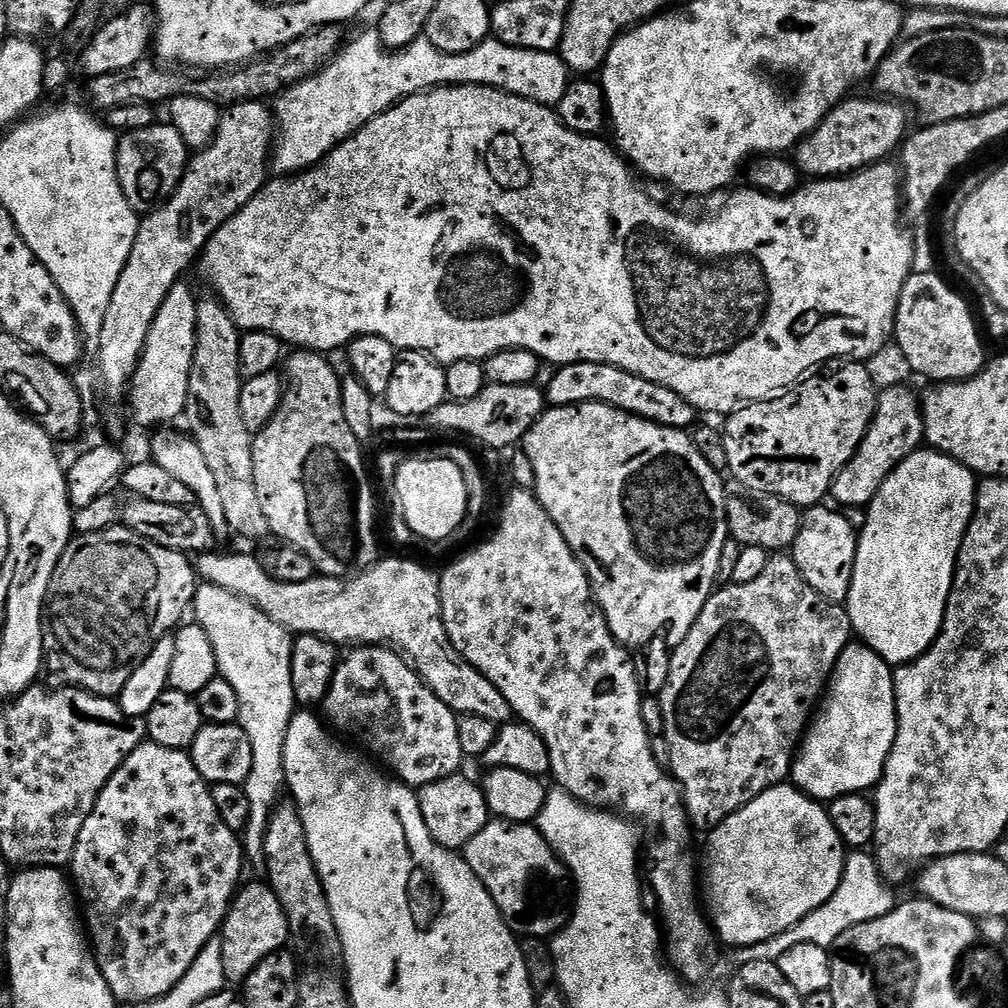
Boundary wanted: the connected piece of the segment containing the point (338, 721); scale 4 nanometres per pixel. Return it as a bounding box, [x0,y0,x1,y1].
[322,646,465,790]

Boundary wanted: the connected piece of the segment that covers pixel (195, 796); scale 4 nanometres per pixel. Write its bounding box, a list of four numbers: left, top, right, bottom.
[70,742,242,1006]

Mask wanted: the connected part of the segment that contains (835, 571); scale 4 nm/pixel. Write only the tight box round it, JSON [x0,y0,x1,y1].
[790,506,858,606]

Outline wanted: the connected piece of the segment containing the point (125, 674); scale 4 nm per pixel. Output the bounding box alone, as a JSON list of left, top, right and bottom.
[50,530,198,698]

